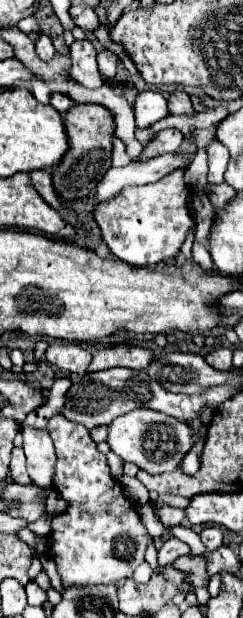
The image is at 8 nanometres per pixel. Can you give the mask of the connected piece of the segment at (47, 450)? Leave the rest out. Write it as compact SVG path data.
M22 425L22 437L24 437L24 453L26 453L26 465L28 465L30 479L38 487L52 485L56 453L54 453L50 435L42 429Z

